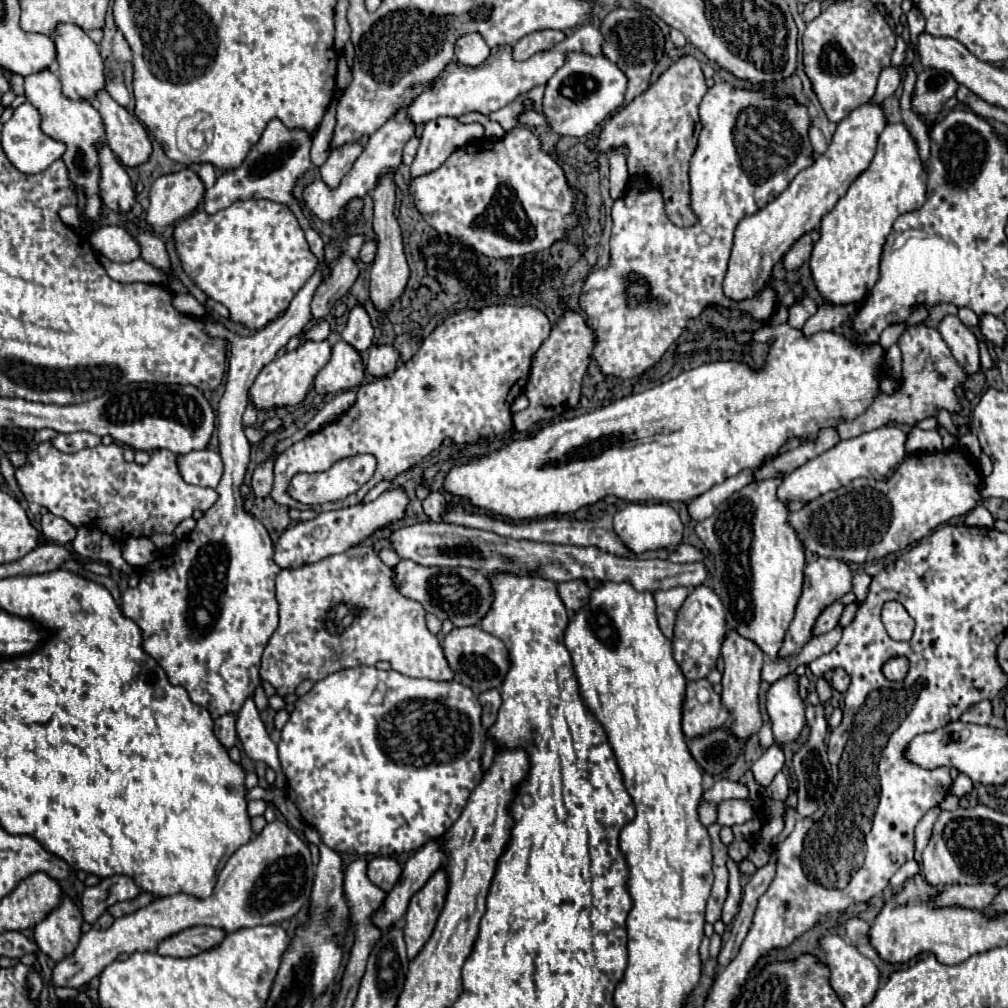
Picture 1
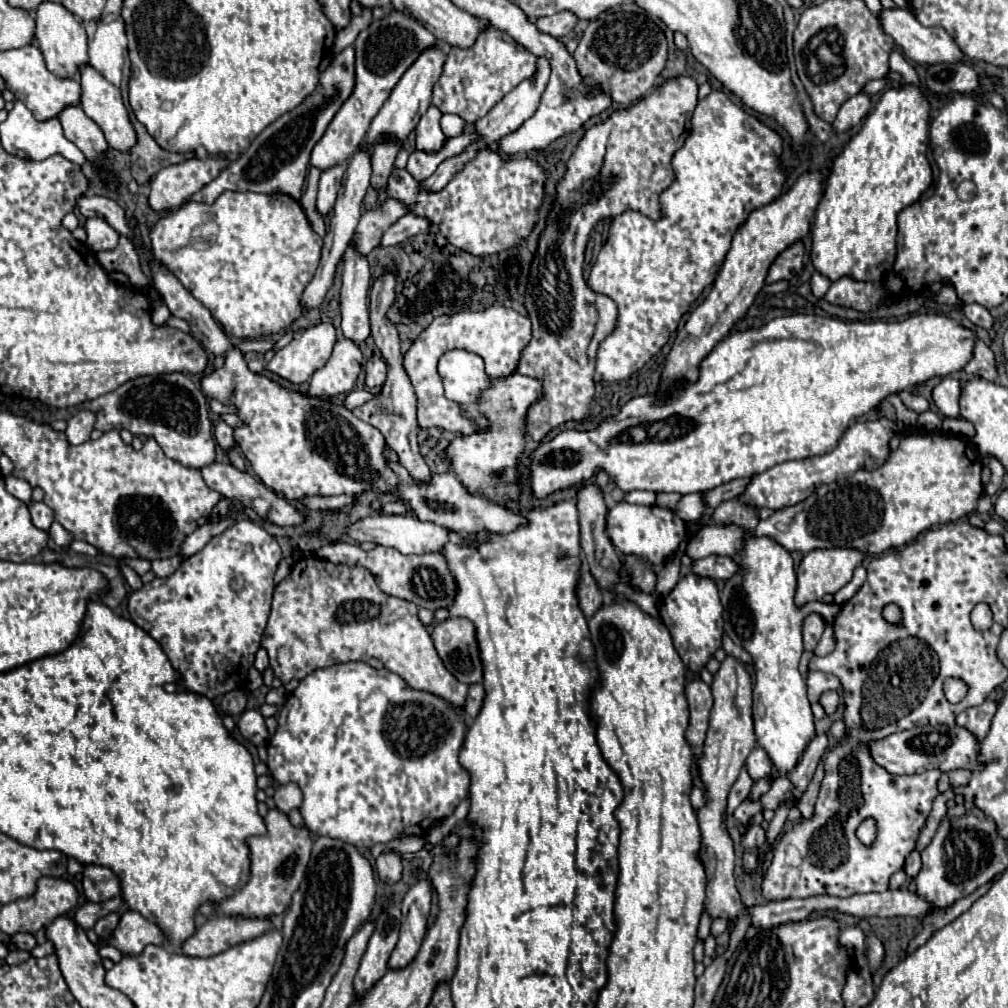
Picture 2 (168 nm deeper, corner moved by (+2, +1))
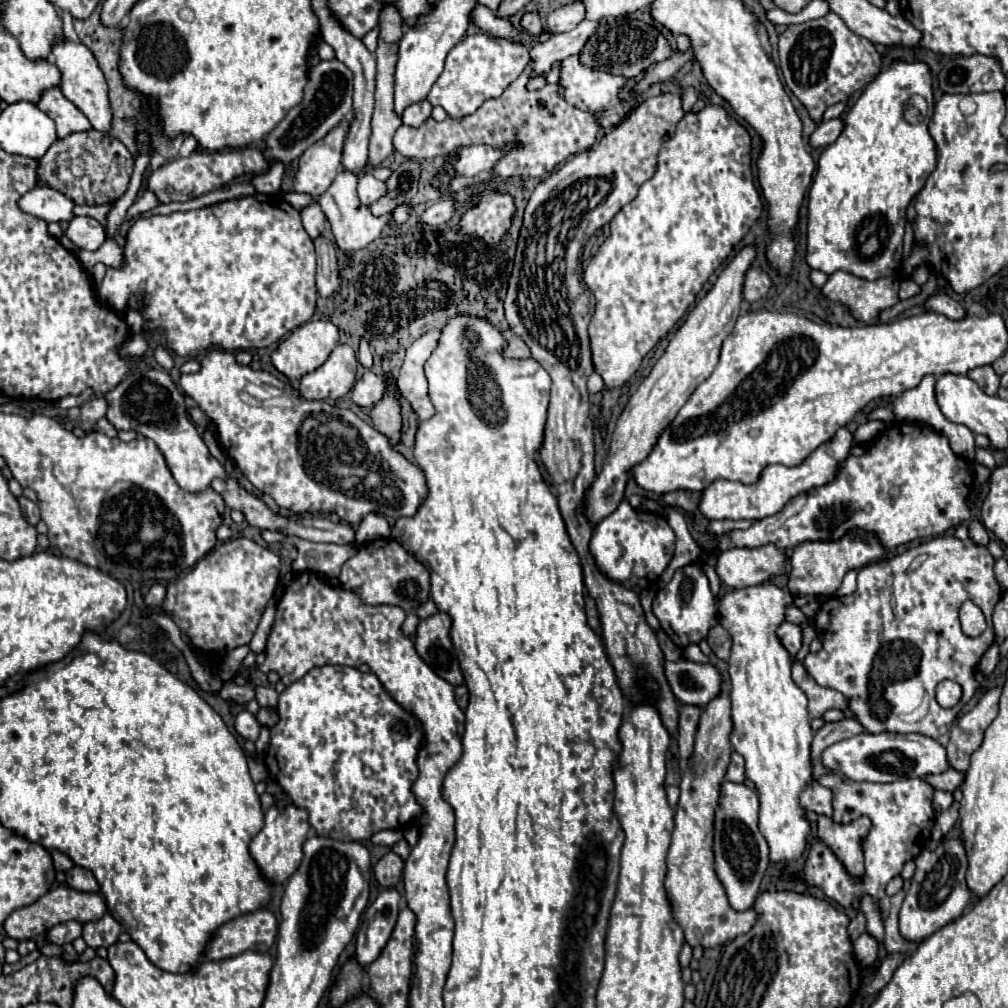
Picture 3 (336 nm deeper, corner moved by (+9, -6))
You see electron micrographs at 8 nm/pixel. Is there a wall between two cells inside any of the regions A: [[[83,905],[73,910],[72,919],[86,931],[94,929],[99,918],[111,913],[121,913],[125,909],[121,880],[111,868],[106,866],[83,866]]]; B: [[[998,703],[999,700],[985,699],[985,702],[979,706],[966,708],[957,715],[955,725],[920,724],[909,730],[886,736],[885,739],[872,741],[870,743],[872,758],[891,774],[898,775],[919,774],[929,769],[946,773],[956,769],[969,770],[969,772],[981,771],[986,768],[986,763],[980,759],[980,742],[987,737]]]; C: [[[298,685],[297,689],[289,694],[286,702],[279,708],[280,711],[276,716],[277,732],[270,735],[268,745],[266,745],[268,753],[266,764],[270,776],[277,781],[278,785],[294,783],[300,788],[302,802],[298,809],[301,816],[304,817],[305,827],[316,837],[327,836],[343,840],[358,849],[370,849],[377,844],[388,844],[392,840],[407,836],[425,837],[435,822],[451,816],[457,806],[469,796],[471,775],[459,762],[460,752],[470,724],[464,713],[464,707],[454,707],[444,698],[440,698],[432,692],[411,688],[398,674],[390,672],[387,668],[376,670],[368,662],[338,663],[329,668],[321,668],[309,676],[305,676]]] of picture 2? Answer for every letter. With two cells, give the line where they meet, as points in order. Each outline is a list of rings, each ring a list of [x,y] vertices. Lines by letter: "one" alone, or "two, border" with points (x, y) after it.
A: two, border (121, 895), (116, 895), (105, 901), (87, 901)
B: two, border (956, 722), (958, 725), (966, 727), (979, 743)
C: one

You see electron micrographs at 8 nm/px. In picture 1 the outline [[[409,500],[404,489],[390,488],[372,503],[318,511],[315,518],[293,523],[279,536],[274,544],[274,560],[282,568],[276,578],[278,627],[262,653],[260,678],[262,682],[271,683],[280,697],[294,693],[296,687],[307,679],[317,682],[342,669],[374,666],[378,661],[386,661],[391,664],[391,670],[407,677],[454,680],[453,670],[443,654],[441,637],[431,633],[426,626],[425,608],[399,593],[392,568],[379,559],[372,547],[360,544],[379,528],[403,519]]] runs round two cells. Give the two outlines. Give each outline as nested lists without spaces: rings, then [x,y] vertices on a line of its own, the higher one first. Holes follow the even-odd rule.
[[[388,489],[372,503],[358,503],[339,510],[318,511],[310,521],[293,523],[274,544],[274,560],[282,569],[303,567],[317,561],[343,553],[370,537],[376,530],[403,519],[409,498],[404,489]]]
[[[358,544],[314,564],[282,569],[276,578],[276,598],[278,627],[262,653],[260,678],[262,682],[271,683],[282,698],[294,693],[296,687],[307,679],[317,682],[342,669],[374,666],[378,661],[386,661],[391,664],[391,670],[407,677],[448,682],[454,680],[453,670],[443,654],[441,637],[431,633],[426,626],[425,608],[399,593],[392,568],[379,559],[372,547]]]

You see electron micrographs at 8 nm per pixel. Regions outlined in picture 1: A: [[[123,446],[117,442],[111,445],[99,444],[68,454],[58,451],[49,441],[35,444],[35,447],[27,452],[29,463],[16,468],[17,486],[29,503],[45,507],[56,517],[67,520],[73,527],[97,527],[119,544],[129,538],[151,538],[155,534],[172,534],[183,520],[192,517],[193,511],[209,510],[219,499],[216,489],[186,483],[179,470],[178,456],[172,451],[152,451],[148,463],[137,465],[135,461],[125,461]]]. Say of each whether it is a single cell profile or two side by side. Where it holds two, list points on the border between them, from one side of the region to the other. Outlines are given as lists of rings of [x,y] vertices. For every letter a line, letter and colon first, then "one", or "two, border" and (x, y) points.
A: one

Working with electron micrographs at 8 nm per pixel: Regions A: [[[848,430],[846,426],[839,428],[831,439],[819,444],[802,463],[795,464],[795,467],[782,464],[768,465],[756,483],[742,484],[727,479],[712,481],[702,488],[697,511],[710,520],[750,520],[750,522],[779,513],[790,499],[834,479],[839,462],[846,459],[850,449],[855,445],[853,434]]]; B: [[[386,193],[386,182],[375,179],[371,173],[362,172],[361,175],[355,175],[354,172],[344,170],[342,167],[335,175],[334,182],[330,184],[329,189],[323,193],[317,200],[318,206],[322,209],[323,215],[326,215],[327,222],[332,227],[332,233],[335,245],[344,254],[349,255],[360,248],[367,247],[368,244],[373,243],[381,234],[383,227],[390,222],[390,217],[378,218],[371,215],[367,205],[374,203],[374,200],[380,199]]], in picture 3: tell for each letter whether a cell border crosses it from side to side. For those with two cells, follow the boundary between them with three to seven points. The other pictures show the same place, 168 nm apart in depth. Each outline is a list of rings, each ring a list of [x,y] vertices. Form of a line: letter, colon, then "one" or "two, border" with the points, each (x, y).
A: one
B: two, border (359, 176), (356, 182), (356, 192), (359, 200), (366, 206)

